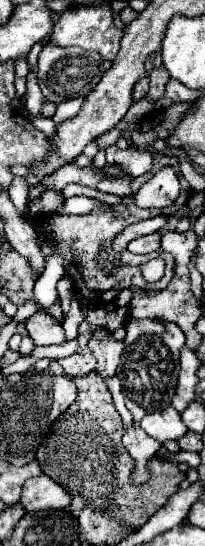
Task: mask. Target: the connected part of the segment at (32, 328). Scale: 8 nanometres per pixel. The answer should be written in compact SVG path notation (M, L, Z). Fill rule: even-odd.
M38 310L32 318L26 320L26 330L36 346L52 346L66 342L62 324L44 310Z

